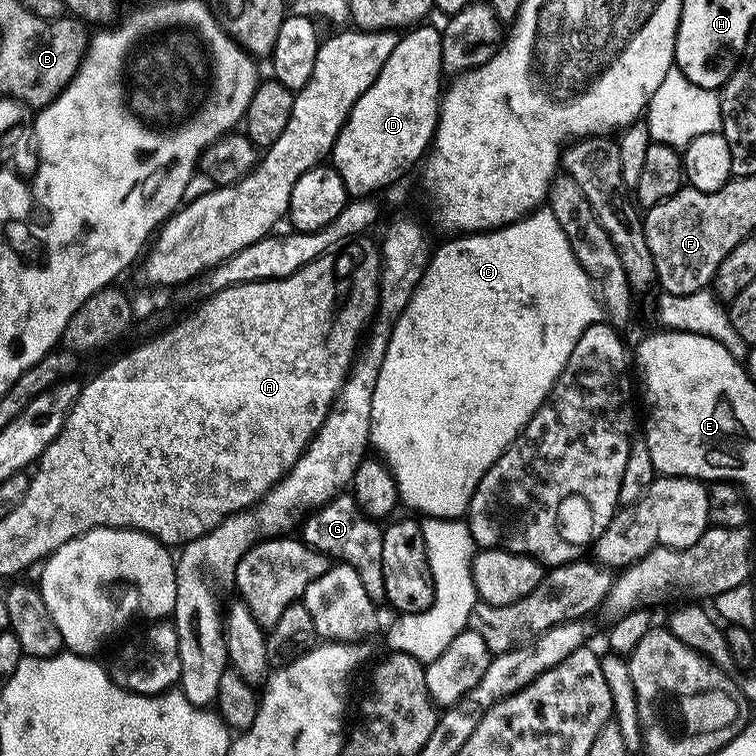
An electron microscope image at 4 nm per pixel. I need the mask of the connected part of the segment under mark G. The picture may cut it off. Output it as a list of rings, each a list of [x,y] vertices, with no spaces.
[[[350,494],[336,496],[320,508],[315,509],[303,521],[302,539],[311,548],[317,548],[323,556],[333,561],[349,564],[358,570],[358,578],[362,578],[362,586],[366,586],[366,594],[380,602],[384,600],[384,579],[382,578],[382,538],[384,528],[377,521],[364,515],[364,511],[354,502]]]

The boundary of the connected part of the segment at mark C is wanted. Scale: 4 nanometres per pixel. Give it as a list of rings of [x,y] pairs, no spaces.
[[[541,206],[528,216],[515,220],[505,228],[496,228],[493,232],[460,234],[448,241],[440,249],[433,251],[424,267],[422,278],[402,314],[396,319],[394,330],[390,334],[390,346],[386,346],[386,358],[382,358],[382,370],[378,370],[378,386],[374,386],[374,398],[370,406],[370,444],[375,455],[388,468],[403,507],[413,508],[421,512],[421,517],[434,519],[461,519],[467,513],[470,502],[474,498],[474,490],[478,482],[498,462],[498,458],[516,441],[524,431],[530,418],[544,405],[544,399],[550,394],[558,374],[570,358],[578,338],[592,324],[601,319],[602,309],[592,290],[590,278],[570,250],[570,242],[566,242],[566,234],[562,234],[562,226],[558,226],[558,218],[554,218],[551,207]]]

